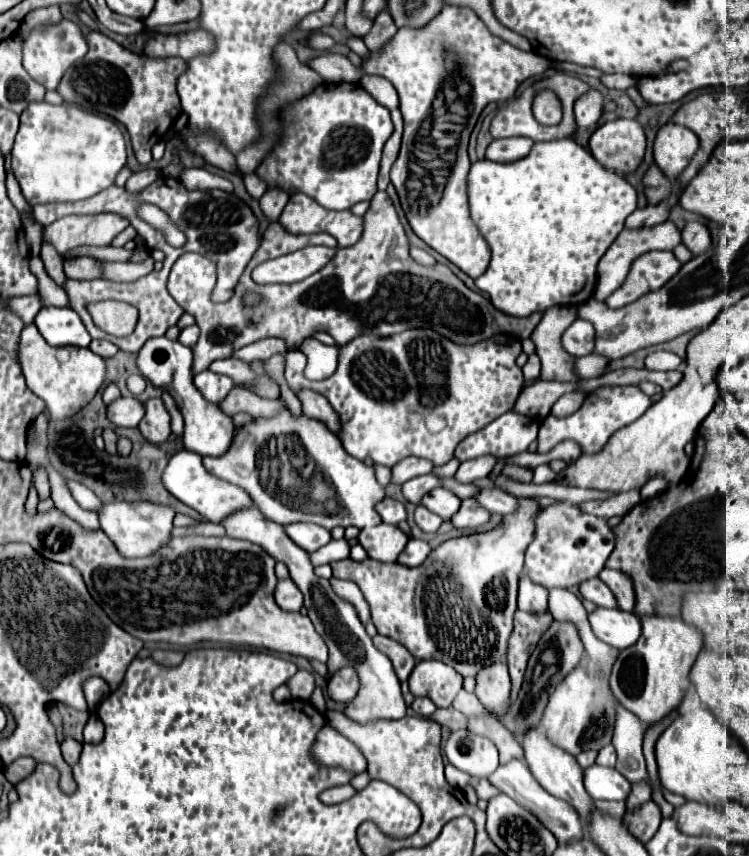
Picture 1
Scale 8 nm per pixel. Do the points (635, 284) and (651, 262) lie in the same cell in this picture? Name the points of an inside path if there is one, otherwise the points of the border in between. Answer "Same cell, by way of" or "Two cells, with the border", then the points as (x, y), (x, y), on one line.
Same cell, by way of (635, 272)

